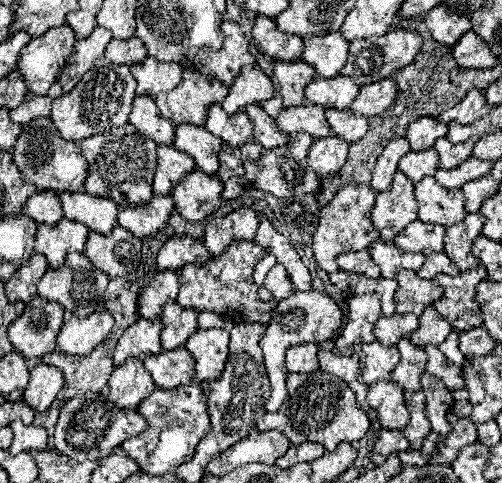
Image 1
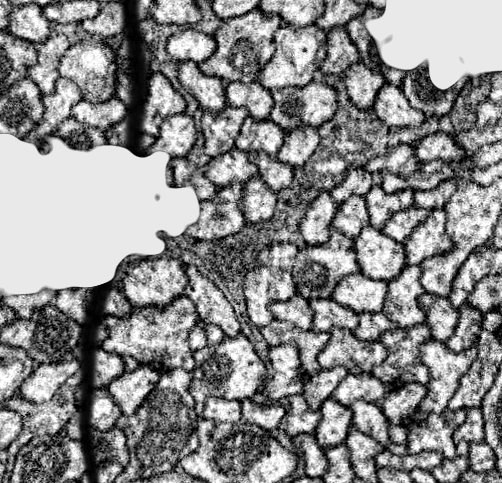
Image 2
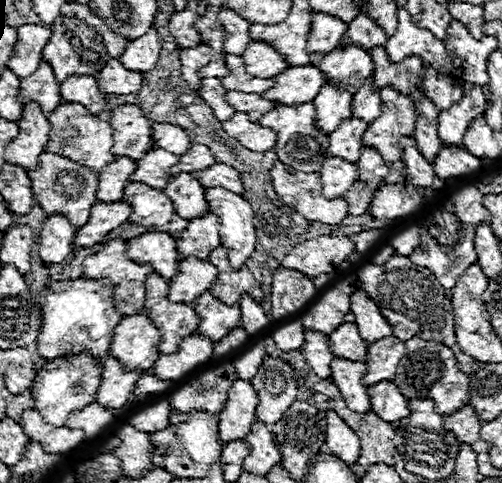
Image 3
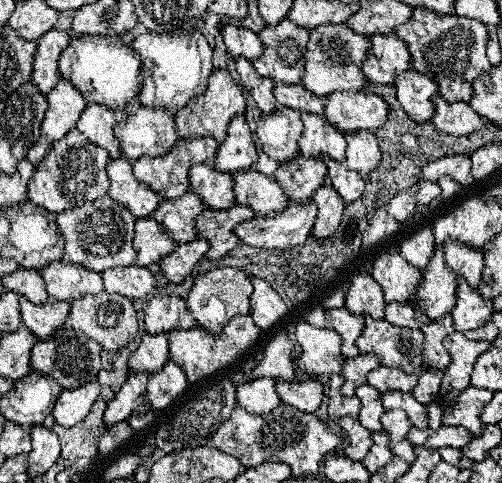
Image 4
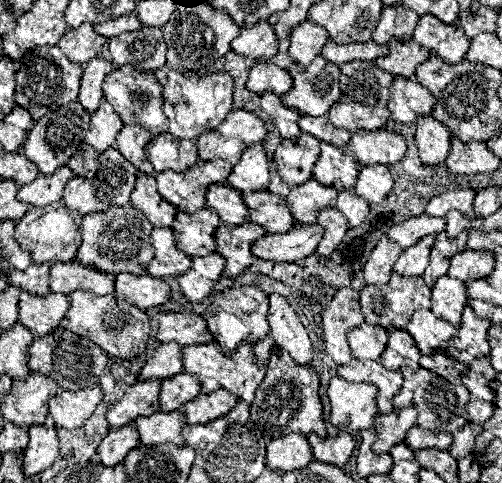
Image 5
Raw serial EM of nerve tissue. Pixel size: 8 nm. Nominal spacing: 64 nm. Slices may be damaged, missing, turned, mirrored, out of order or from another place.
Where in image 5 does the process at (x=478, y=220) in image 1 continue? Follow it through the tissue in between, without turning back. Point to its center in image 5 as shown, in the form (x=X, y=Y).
(x=472, y=338)

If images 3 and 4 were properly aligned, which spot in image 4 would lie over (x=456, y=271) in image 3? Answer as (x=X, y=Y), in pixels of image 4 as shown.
(x=232, y=447)

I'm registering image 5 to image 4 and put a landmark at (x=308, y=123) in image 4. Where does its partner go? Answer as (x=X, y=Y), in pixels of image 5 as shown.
(x=327, y=151)

